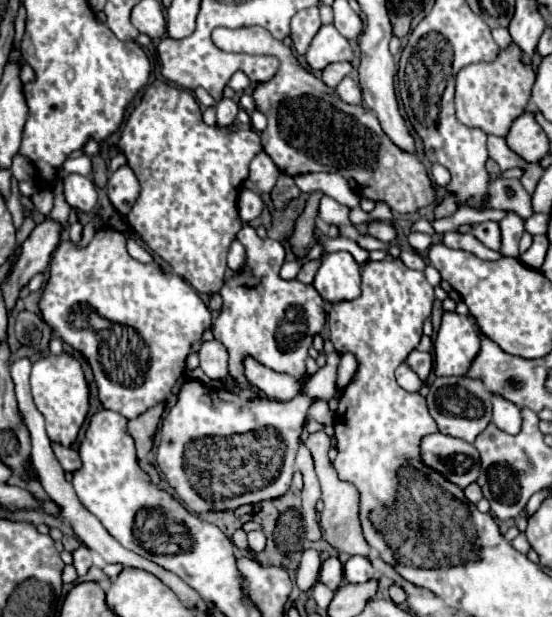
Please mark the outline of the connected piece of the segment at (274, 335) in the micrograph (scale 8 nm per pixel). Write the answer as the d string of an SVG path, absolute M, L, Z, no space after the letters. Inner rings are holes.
M245 225L237 239L247 249L247 263L223 285L223 309L211 327L215 339L229 351L229 375L235 383L247 383L243 359L253 355L255 361L277 373L303 377L313 337L325 327L323 299L313 285L303 285L295 279L283 281L279 277L279 269L285 261L285 251L279 241L259 239L251 225Z

